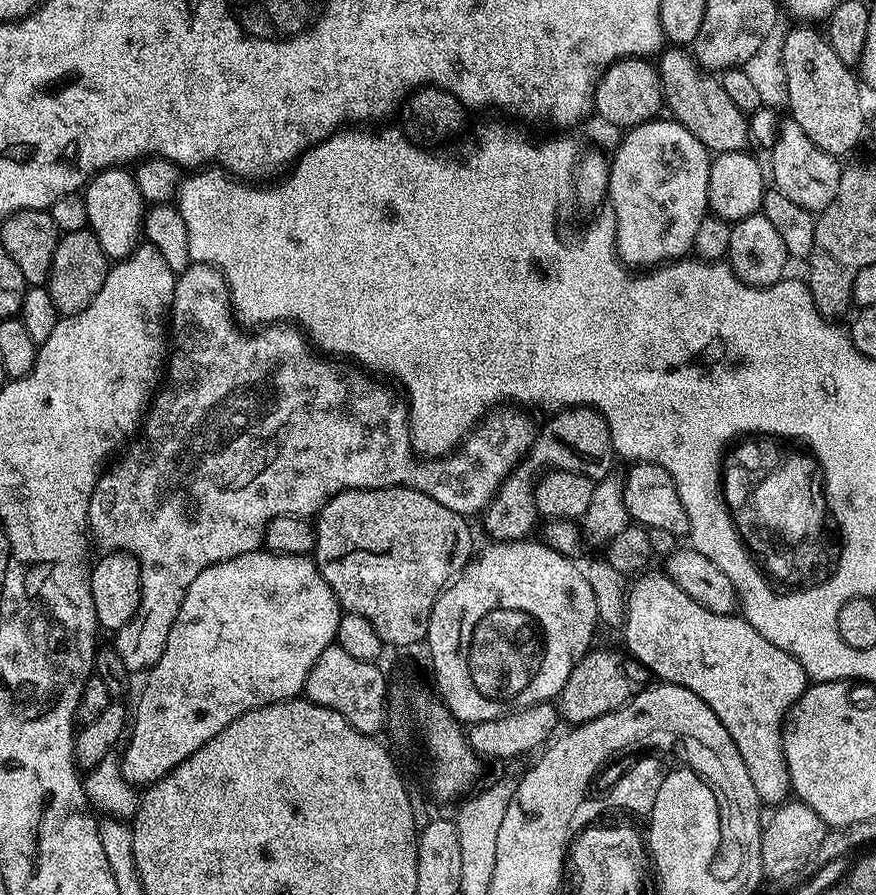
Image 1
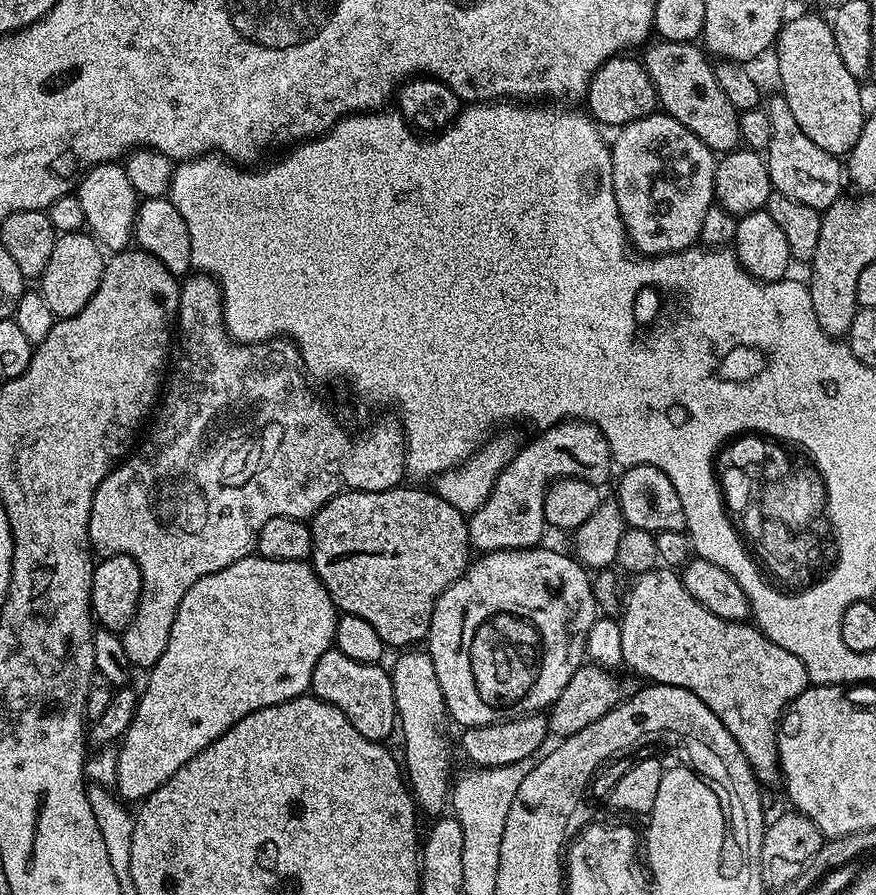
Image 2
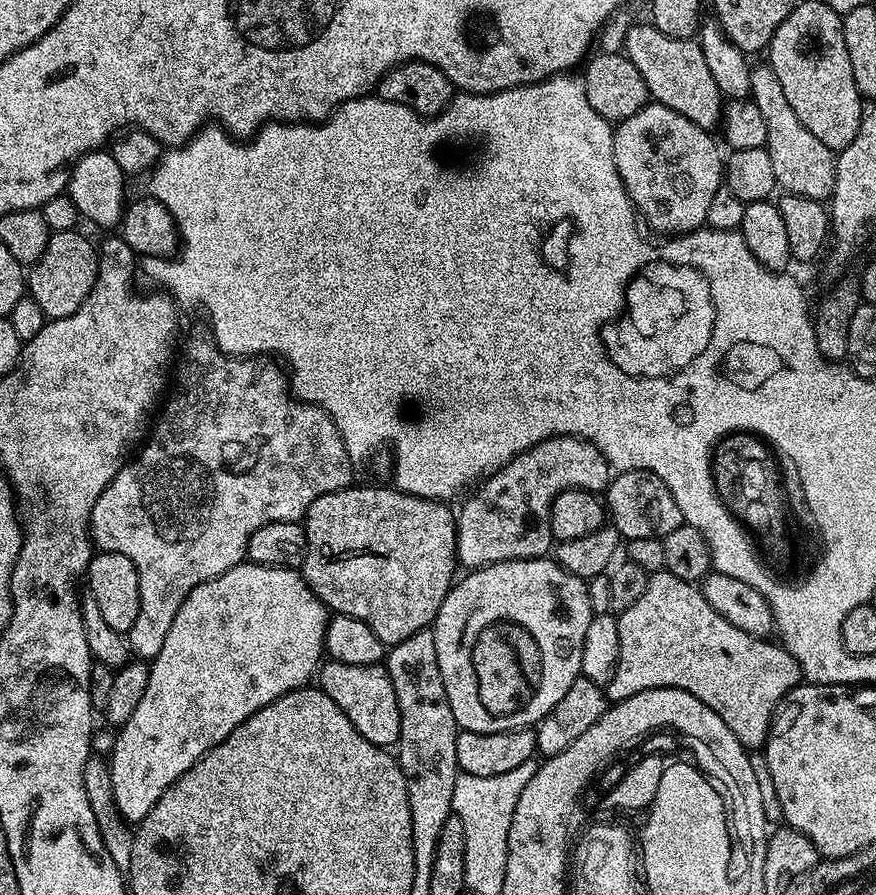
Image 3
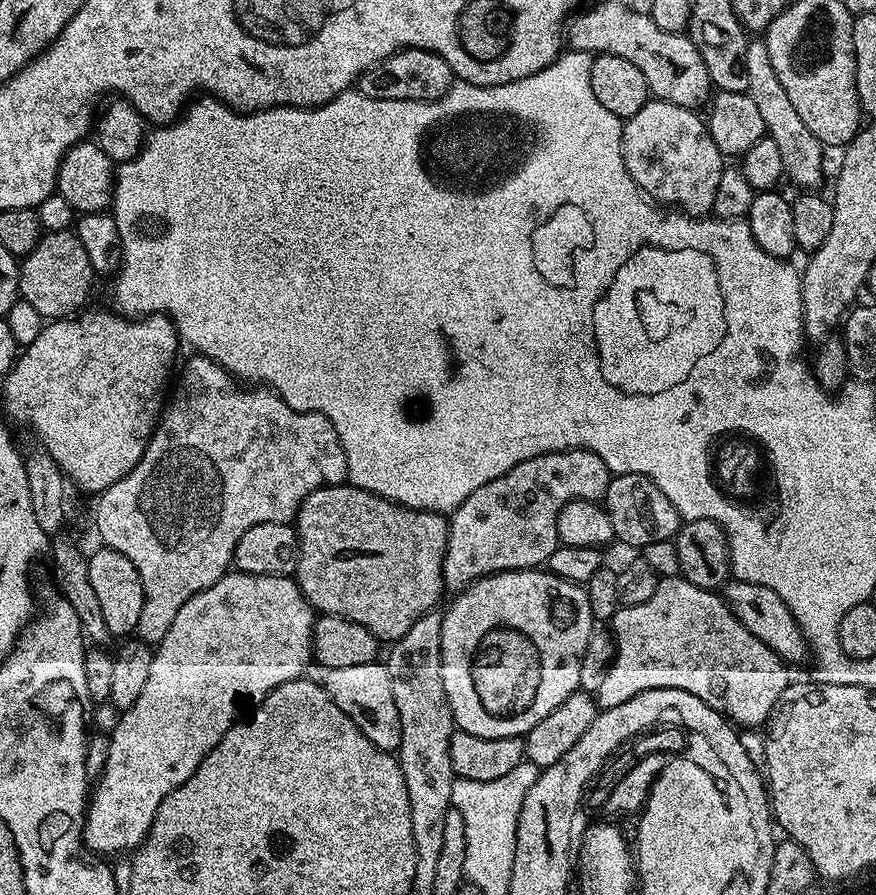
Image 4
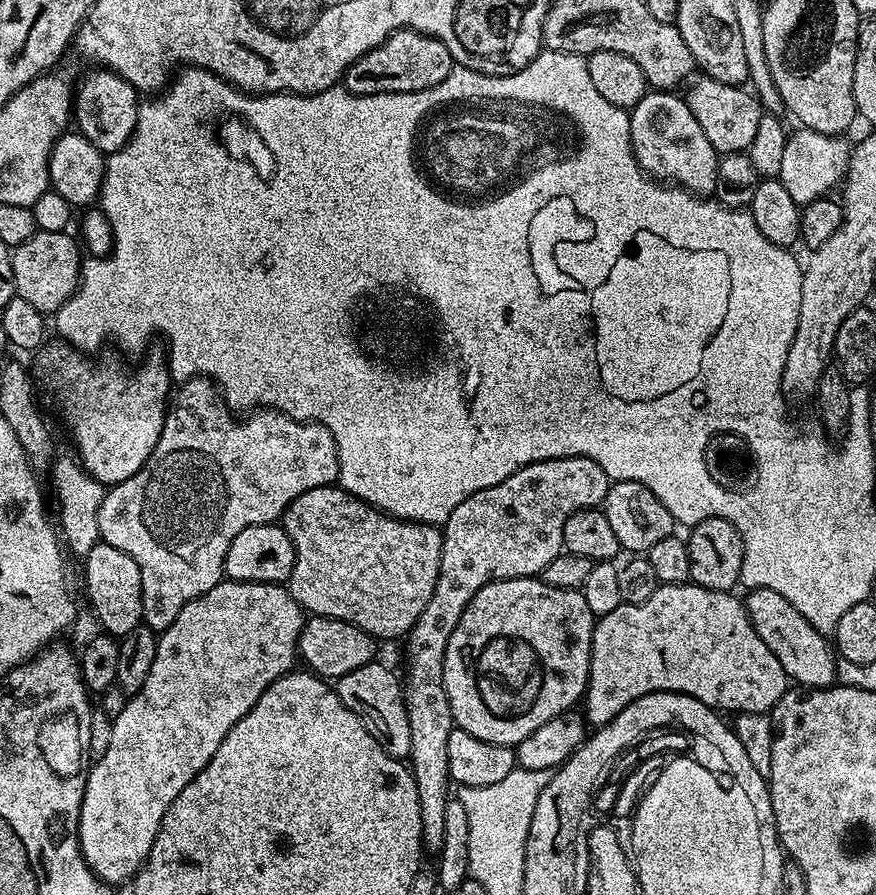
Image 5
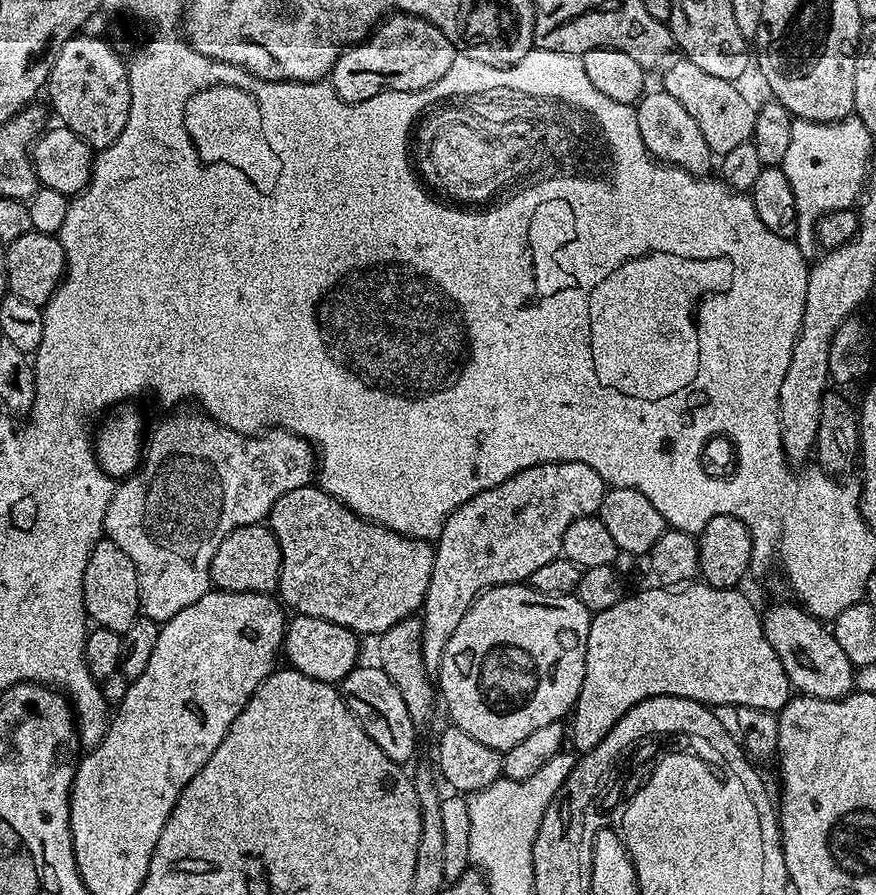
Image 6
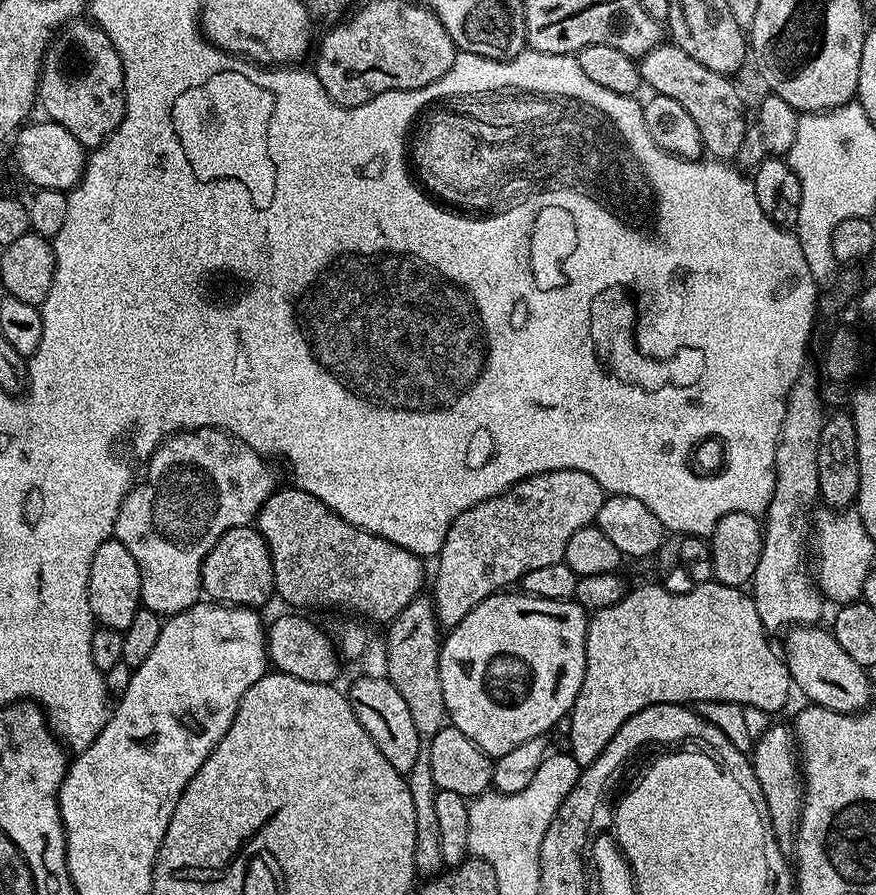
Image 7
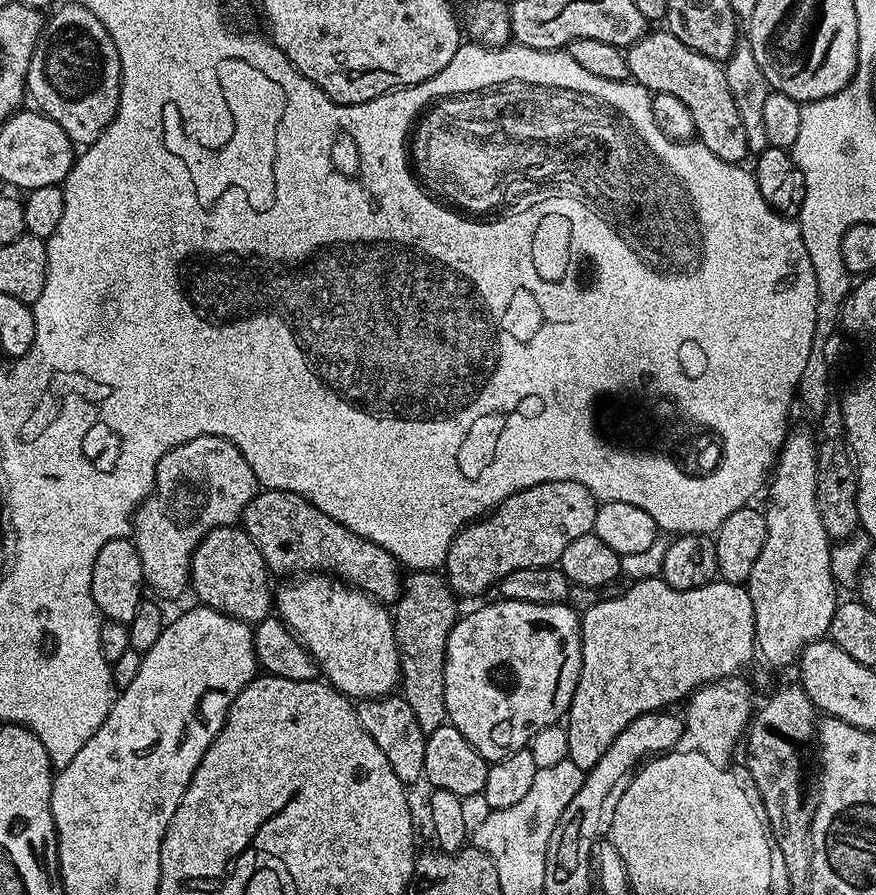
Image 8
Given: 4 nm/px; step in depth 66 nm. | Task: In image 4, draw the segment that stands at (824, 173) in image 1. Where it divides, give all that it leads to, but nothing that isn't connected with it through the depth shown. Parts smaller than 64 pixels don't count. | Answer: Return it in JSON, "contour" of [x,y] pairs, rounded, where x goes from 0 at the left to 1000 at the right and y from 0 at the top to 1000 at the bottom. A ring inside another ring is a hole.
{"contour":[[[858,42],[854,46],[852,92],[854,93],[854,107],[861,109],[865,124],[870,126],[876,155],[882,156],[888,163],[888,172],[893,174],[895,197],[904,200],[913,212],[935,211],[932,209],[941,201],[942,162],[937,161],[934,154],[929,154],[925,145],[920,145],[920,136],[916,136],[911,123],[906,123],[893,92],[888,92],[888,83],[884,83],[884,74],[879,74],[877,50],[871,44]]]}

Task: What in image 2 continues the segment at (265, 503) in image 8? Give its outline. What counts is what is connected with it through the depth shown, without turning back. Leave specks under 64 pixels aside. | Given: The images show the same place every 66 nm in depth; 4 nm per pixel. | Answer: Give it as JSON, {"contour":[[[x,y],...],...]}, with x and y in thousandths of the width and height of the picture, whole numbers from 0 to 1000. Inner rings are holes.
{"contour":[[[458,543],[435,550],[390,547],[355,578],[354,629],[389,685],[418,691],[439,721],[461,726],[487,716],[495,677],[537,629],[531,573],[484,545]]]}

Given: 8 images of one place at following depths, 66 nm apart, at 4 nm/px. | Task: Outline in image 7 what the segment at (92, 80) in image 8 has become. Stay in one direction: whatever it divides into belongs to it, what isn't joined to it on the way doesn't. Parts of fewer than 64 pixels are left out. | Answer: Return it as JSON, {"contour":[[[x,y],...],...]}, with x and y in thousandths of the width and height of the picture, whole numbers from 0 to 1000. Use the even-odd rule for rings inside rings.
{"contour":[[[82,25],[67,32],[66,39],[56,49],[50,66],[46,68],[46,97],[43,99],[45,120],[50,120],[50,125],[61,139],[68,139],[97,166],[114,165],[135,145],[142,135],[142,75],[137,68],[135,56],[126,47],[126,42],[108,26],[91,27]]]}

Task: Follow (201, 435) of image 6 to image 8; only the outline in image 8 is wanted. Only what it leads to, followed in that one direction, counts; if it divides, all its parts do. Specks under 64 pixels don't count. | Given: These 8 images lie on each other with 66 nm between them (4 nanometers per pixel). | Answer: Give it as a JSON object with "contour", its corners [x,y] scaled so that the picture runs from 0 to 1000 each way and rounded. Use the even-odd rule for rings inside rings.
{"contour":[[[227,487],[217,489],[217,494],[208,494],[208,498],[199,498],[180,516],[178,542],[174,550],[155,570],[151,582],[148,602],[158,615],[158,623],[162,623],[164,650],[170,658],[183,666],[205,666],[217,657],[219,641],[219,620],[221,615],[245,590],[259,590],[268,587],[279,575],[283,562],[295,549],[292,531],[281,516],[279,508],[260,492],[252,487]]]}

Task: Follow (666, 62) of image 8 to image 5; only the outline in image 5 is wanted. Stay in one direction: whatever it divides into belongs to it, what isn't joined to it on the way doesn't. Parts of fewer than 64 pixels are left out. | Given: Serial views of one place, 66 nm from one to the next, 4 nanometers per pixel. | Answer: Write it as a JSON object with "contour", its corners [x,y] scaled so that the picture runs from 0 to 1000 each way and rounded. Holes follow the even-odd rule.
{"contour":[[[803,83],[796,84],[789,94],[790,99],[783,104],[783,113],[797,141],[801,141],[801,150],[806,150],[811,163],[815,163],[818,172],[853,171],[854,164],[861,159],[870,128],[868,114],[862,106],[853,97],[820,92]]]}

